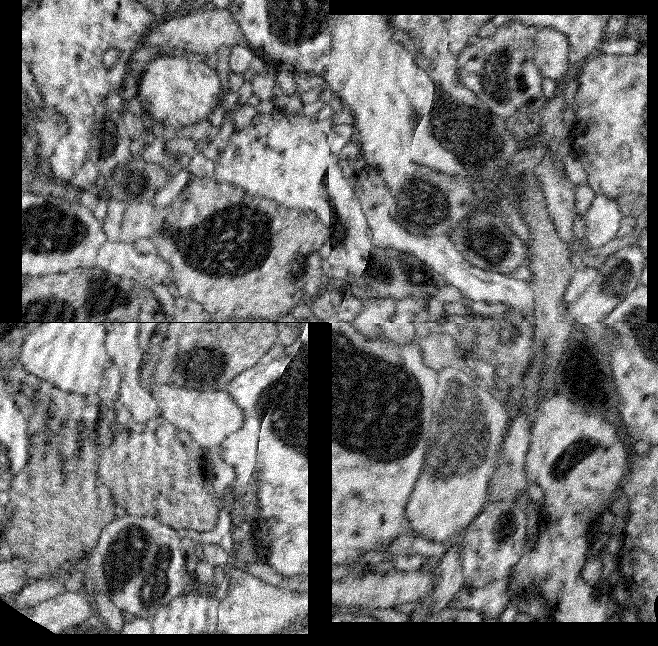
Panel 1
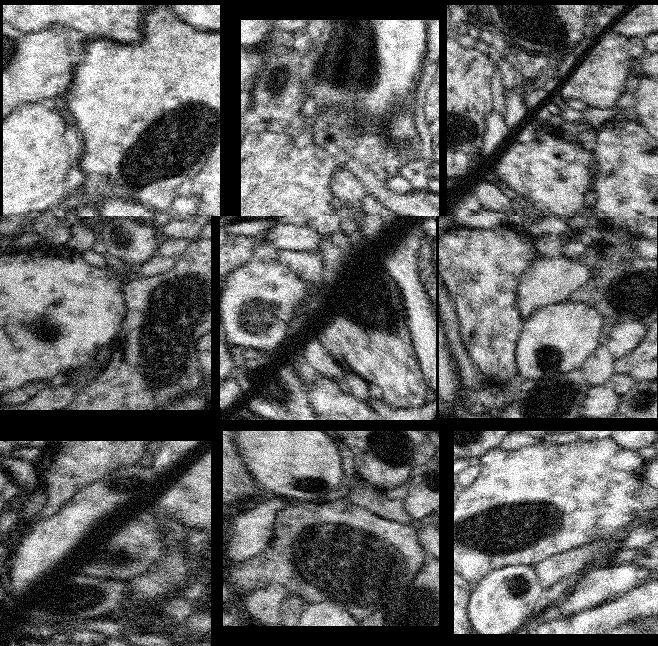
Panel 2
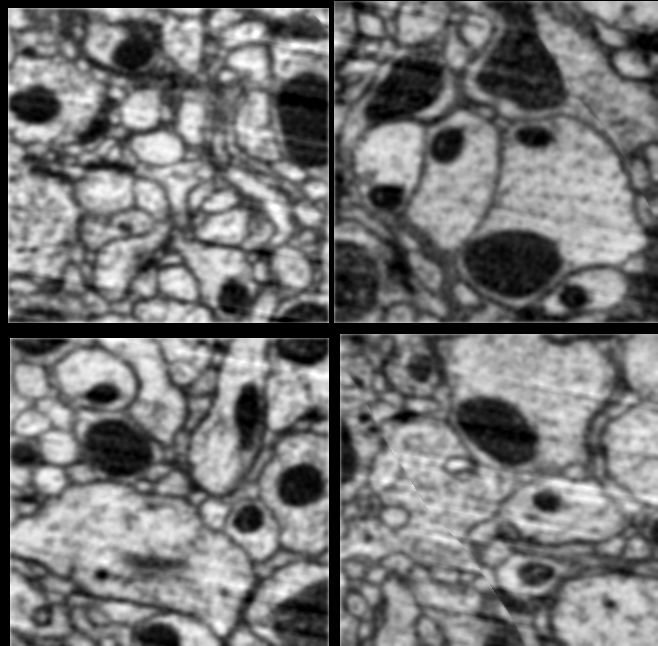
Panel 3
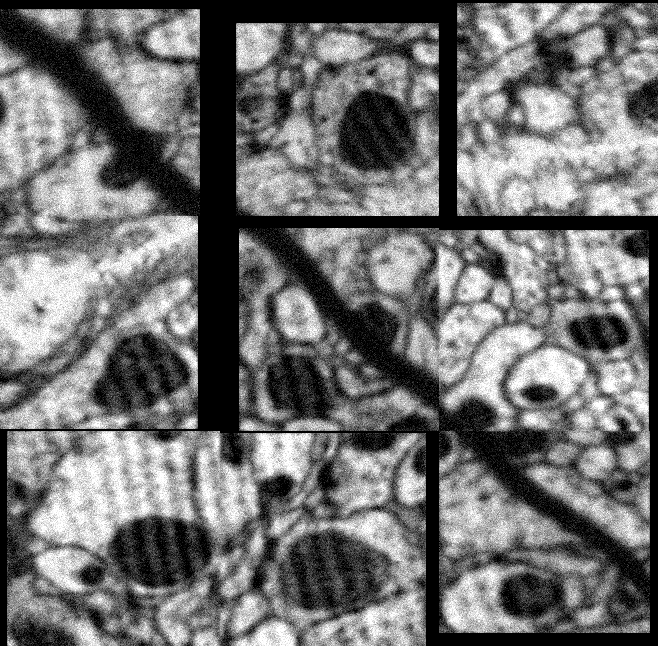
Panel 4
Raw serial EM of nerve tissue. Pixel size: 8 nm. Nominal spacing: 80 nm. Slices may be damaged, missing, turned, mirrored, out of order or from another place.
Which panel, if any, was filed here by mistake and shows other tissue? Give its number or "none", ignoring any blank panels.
1

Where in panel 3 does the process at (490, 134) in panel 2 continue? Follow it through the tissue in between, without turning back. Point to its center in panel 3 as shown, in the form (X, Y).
(190, 122)

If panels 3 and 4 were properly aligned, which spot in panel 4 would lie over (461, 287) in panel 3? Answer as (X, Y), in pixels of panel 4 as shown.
(209, 578)

